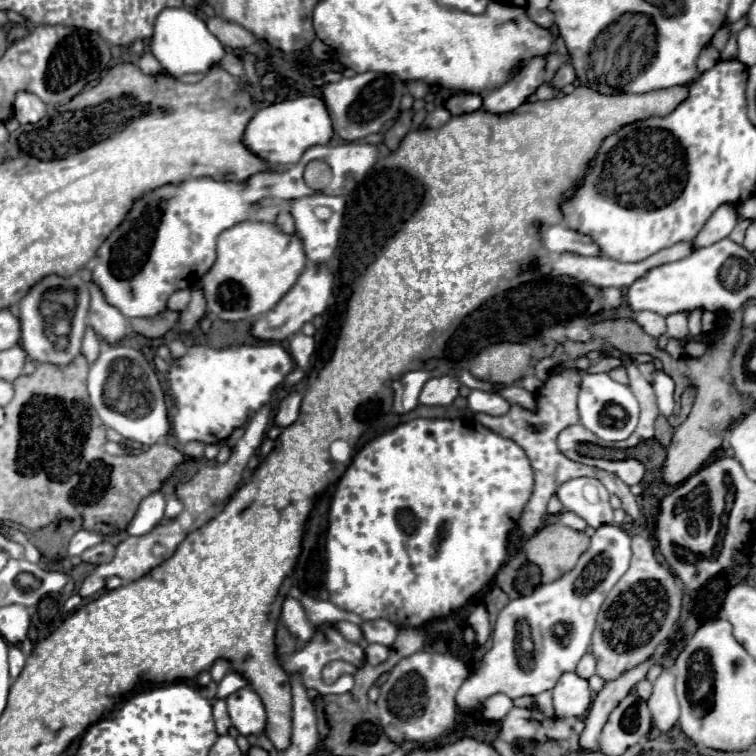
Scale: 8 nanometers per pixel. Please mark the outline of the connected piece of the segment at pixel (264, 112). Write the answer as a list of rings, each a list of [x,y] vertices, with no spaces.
[[[299,96],[293,100],[275,102],[261,108],[245,130],[245,144],[263,160],[275,166],[297,164],[303,152],[317,144],[327,144],[333,138],[331,116],[323,108],[323,98],[317,96]]]

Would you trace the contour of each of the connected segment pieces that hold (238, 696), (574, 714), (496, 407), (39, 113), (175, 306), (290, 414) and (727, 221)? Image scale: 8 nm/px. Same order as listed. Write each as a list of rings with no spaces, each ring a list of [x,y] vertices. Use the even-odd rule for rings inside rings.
[[[241,688],[227,696],[227,712],[231,724],[241,736],[263,734],[265,732],[265,708],[261,698],[251,688]]]
[[[567,672],[553,688],[553,706],[557,718],[583,718],[591,704],[591,690],[587,680],[575,672]]]
[[[473,390],[467,396],[469,408],[473,412],[485,412],[491,416],[503,416],[509,412],[511,404],[497,392],[483,392],[483,390]]]
[[[19,92],[17,94],[13,110],[15,110],[15,118],[21,124],[35,124],[47,114],[45,102],[39,100],[35,94],[29,94],[29,92]]]
[[[179,290],[171,294],[171,300],[167,300],[167,310],[175,310],[181,312],[191,300],[191,290]]]
[[[297,392],[289,394],[277,408],[277,414],[275,414],[275,426],[277,428],[287,428],[291,426],[297,416],[299,416],[299,406],[301,406],[301,396]]]
[[[723,204],[719,206],[713,216],[705,222],[705,226],[699,230],[699,234],[693,238],[693,248],[703,248],[719,242],[721,238],[727,238],[729,232],[735,228],[737,222],[737,212],[735,206]]]

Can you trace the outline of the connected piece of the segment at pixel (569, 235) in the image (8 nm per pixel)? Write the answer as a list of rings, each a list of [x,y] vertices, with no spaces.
[[[565,224],[555,226],[543,226],[541,228],[541,242],[545,250],[553,254],[571,252],[577,256],[601,256],[599,248],[595,248],[595,242],[591,236],[583,236],[583,232],[571,232]]]

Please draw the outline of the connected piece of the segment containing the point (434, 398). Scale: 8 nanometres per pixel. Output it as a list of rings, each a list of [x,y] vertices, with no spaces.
[[[445,374],[441,378],[431,378],[425,382],[419,404],[425,406],[447,406],[451,404],[459,394],[459,380],[453,374]]]

